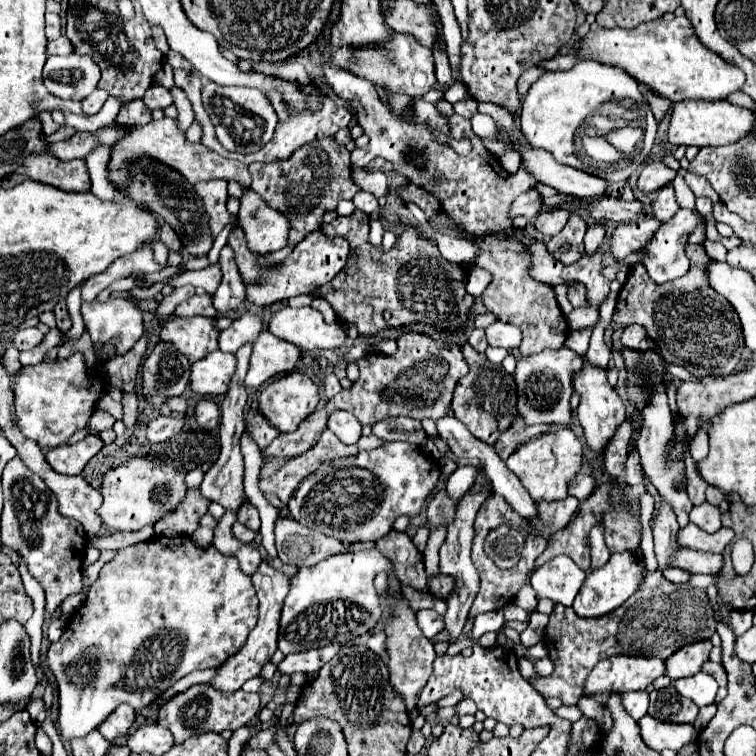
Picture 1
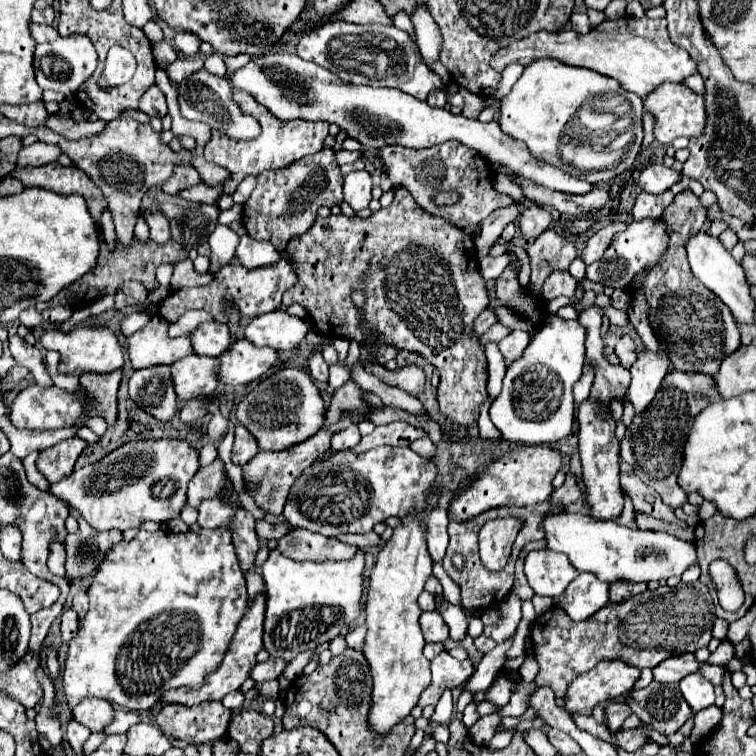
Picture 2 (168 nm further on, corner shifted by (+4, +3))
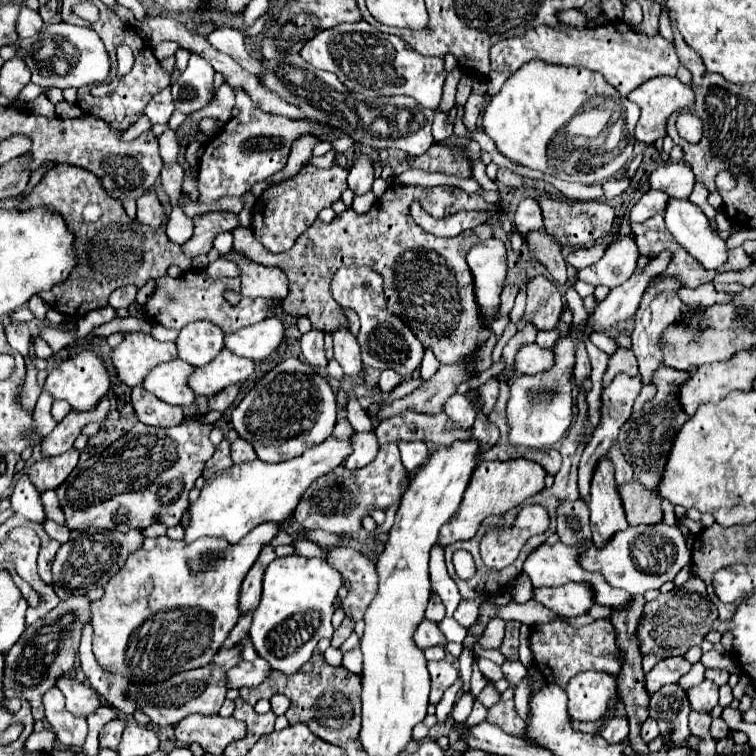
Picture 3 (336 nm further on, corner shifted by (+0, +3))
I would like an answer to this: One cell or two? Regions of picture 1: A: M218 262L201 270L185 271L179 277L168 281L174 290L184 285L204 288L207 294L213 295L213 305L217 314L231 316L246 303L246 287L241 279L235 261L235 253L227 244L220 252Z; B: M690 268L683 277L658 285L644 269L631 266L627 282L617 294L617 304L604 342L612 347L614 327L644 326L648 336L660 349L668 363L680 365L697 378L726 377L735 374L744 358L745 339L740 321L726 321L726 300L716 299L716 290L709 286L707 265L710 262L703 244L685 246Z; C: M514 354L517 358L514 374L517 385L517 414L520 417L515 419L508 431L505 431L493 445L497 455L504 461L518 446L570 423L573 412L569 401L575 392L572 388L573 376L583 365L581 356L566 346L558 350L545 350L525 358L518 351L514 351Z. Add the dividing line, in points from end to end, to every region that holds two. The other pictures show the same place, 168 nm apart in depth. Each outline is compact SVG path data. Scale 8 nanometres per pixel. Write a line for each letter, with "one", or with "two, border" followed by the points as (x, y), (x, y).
A: two, border (218, 262), (221, 270), (221, 279), (213, 295)
B: one
C: two, border (520, 417), (527, 423), (549, 423), (554, 428)

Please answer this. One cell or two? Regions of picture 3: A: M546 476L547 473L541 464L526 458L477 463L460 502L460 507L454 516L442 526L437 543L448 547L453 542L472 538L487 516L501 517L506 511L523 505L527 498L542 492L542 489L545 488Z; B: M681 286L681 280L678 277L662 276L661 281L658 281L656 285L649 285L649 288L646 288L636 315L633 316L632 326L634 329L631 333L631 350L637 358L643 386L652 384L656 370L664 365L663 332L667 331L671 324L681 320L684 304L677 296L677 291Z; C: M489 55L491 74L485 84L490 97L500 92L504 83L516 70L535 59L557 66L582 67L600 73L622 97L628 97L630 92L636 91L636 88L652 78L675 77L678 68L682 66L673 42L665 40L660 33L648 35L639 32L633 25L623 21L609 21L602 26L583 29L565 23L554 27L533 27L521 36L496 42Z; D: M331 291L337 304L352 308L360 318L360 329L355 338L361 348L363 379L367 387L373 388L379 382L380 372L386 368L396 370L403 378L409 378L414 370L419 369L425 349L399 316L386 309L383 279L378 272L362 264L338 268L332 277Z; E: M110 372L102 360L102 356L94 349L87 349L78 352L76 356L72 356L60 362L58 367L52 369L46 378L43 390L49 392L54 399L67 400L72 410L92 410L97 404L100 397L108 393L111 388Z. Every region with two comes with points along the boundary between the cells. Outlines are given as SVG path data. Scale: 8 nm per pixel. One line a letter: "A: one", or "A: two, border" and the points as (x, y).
A: one
B: one
C: one
D: one
E: one

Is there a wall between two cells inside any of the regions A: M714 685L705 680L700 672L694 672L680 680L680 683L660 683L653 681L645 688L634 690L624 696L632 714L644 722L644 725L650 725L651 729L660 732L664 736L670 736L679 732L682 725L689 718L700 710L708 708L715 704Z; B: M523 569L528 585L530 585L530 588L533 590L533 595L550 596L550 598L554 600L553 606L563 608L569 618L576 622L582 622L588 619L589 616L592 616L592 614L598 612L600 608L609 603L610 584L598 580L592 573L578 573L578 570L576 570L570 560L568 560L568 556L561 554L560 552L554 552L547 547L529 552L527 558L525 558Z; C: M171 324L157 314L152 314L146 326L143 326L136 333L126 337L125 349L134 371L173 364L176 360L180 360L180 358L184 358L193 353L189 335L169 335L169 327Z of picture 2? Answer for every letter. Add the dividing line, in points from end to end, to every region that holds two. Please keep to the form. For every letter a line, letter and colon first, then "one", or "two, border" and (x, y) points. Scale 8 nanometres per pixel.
A: two, border (679, 683), (680, 694), (693, 712)
B: two, border (578, 573), (559, 596), (552, 598)
C: one

